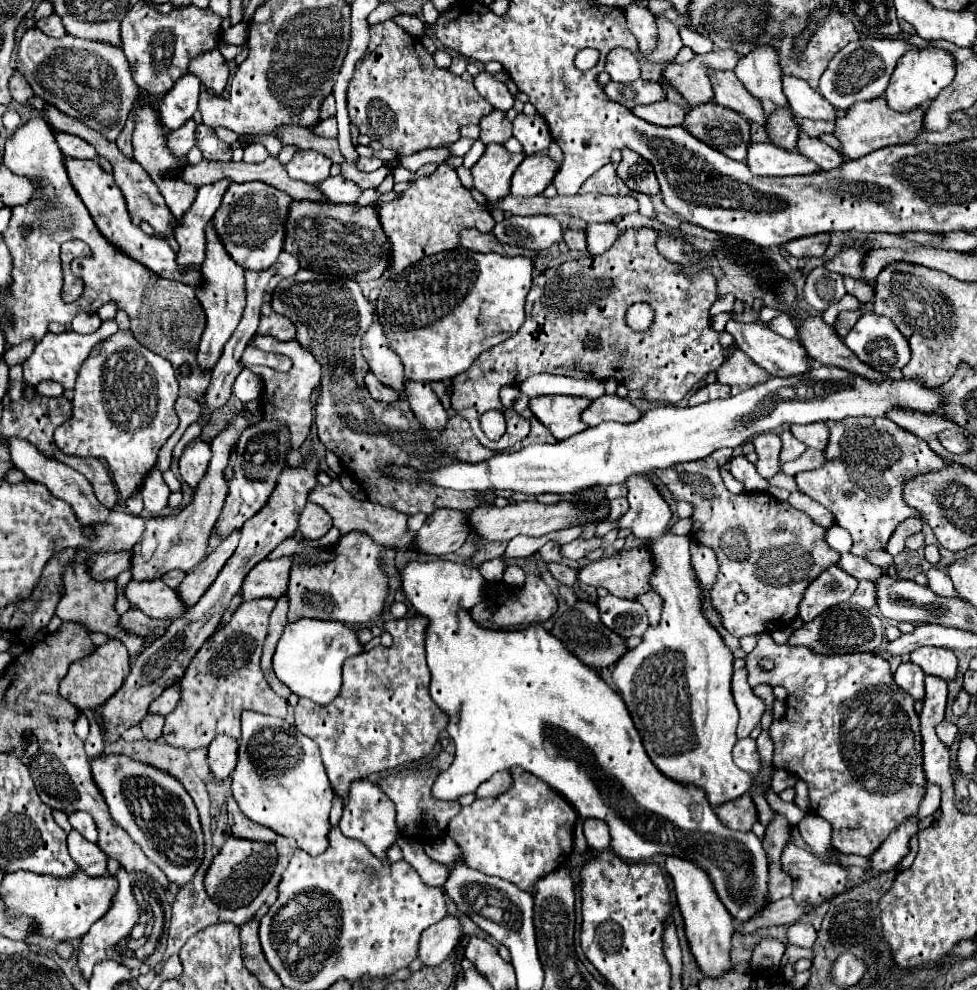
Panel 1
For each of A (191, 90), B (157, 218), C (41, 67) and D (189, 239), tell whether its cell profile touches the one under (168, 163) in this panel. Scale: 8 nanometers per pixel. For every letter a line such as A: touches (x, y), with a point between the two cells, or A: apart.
A: touches (160, 120)
B: touches (157, 188)
C: touches (133, 102)
D: touches (189, 207)

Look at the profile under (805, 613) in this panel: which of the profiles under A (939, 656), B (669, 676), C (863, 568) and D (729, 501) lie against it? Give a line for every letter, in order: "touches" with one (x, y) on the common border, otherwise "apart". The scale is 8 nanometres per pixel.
A: apart
B: apart
C: touches (847, 572)
D: touches (809, 585)

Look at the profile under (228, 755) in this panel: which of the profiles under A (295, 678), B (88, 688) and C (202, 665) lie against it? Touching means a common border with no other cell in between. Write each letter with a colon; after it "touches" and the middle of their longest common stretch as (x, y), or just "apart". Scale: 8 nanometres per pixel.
A: apart
B: apart
C: touches (221, 735)

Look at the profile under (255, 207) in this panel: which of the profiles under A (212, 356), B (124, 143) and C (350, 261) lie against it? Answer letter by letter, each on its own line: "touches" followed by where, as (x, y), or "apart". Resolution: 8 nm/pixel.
A: touches (225, 247)
B: apart
C: touches (285, 224)

